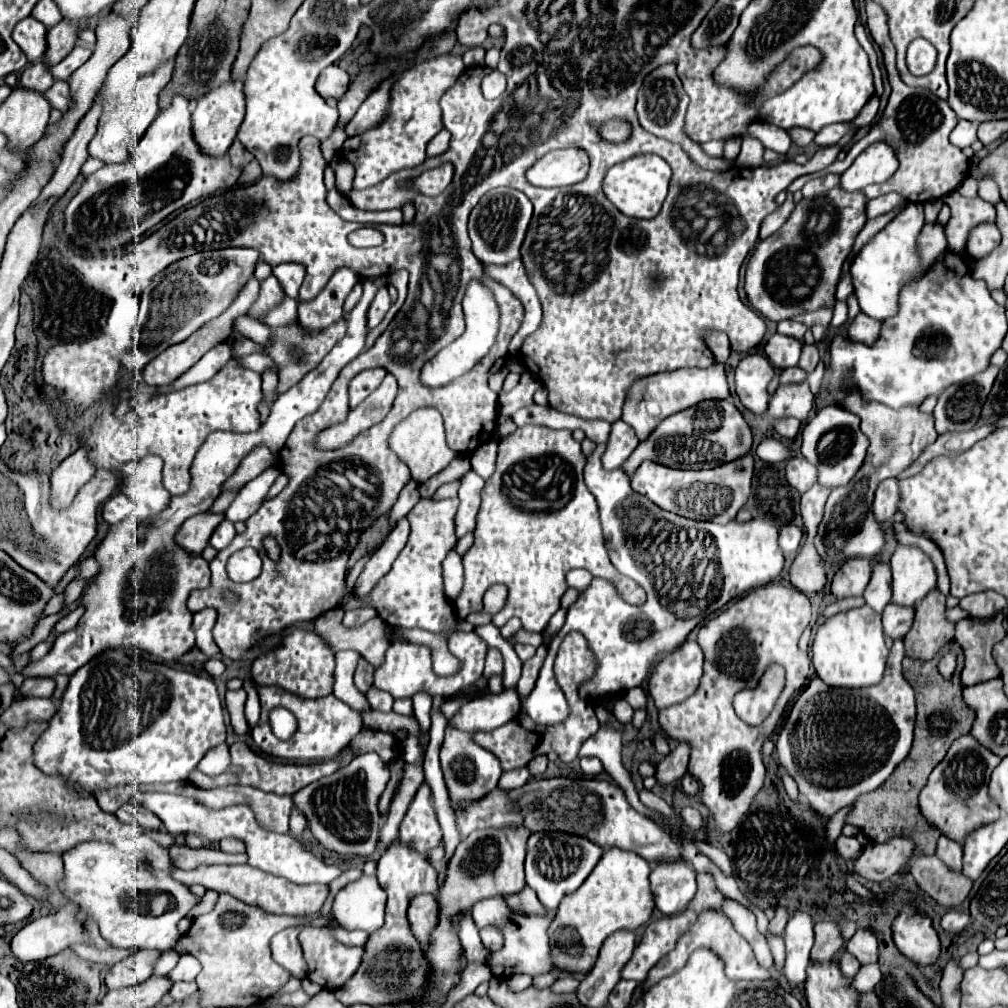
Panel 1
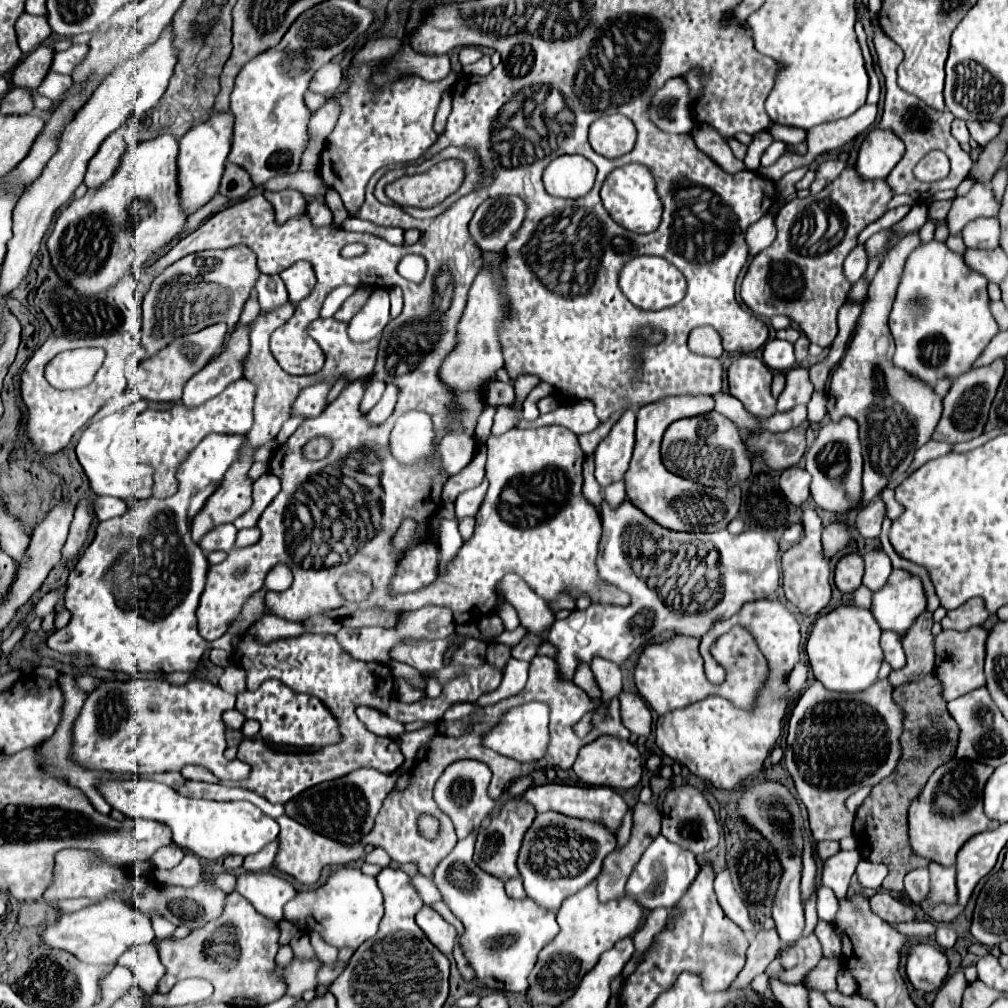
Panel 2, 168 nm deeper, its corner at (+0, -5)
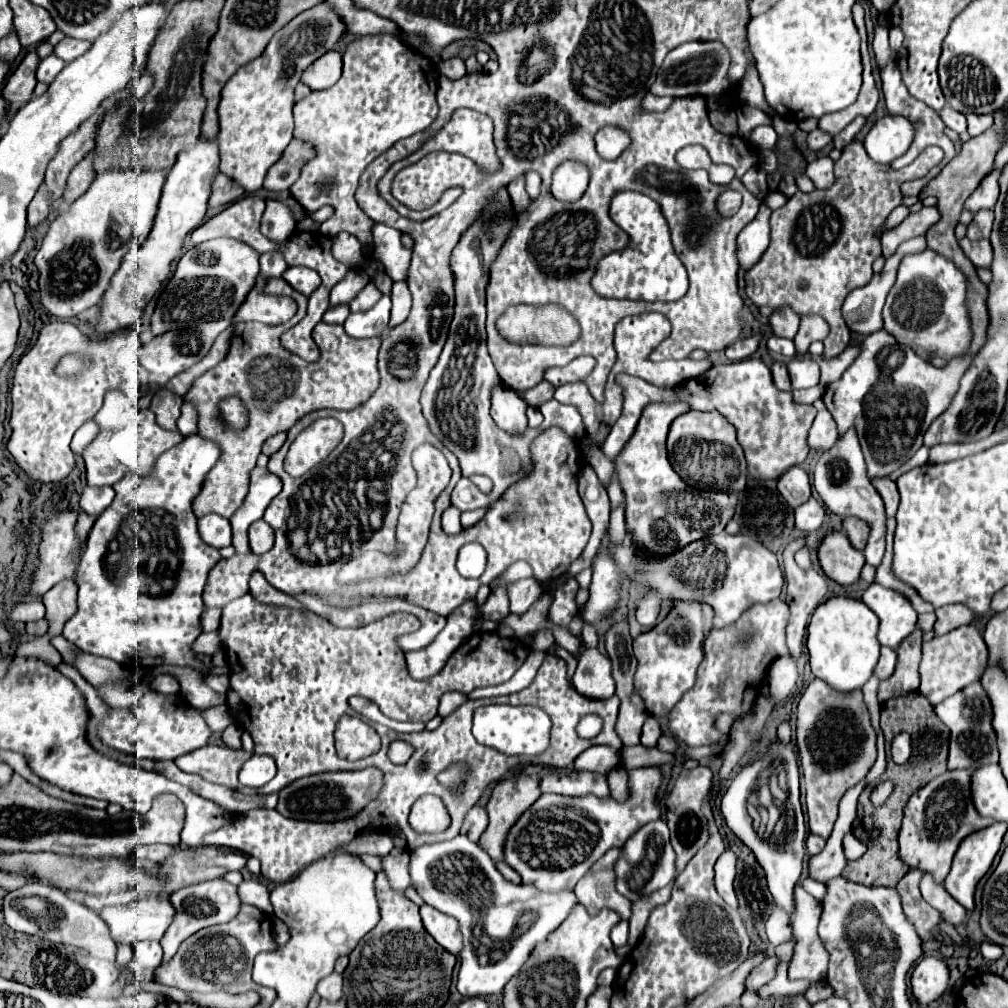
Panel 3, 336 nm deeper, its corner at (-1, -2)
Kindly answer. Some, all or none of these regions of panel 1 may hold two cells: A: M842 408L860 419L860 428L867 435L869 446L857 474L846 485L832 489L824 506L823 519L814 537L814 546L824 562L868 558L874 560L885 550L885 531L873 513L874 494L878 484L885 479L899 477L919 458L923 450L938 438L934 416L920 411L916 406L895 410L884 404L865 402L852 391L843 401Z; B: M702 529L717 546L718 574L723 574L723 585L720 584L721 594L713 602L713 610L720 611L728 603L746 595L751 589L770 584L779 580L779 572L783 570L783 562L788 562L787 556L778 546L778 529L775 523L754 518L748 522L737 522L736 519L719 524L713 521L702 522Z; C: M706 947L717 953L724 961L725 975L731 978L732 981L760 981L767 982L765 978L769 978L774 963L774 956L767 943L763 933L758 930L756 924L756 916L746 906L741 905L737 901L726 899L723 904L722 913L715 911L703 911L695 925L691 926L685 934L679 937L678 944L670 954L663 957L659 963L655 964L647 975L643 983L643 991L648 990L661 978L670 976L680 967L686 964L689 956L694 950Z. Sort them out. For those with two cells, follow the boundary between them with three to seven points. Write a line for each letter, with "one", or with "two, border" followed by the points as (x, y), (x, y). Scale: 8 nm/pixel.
A: one
B: one
C: two, border (723, 912), (734, 929), (750, 946), (758, 962), (763, 967), (770, 969)

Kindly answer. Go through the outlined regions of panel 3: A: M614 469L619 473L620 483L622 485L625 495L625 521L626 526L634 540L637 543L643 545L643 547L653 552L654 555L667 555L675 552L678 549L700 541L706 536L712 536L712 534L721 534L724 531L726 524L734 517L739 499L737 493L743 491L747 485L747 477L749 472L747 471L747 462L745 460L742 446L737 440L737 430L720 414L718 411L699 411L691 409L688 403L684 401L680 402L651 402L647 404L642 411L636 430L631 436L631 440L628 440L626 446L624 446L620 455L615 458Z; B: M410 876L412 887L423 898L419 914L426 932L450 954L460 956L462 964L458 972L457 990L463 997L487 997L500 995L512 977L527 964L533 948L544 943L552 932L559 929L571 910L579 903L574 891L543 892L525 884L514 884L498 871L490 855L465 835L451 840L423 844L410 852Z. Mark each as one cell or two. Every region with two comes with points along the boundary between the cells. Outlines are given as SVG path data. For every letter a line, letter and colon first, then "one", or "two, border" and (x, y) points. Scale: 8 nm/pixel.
A: two, border (690, 409), (678, 415), (669, 425), (666, 434), (667, 460), (690, 486), (736, 493)
B: two, border (425, 903), (445, 914), (451, 915), (456, 920), (462, 936), (462, 946), (459, 954)

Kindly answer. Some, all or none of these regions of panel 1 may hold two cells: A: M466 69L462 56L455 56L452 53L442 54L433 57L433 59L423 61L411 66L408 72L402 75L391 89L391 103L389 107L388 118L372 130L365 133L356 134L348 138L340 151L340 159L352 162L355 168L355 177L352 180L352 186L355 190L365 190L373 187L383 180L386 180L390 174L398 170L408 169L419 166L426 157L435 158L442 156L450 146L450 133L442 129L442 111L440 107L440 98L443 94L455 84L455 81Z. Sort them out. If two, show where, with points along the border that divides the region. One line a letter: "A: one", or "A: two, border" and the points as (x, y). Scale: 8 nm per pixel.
A: two, border (442, 129), (427, 143), (425, 147), (426, 156)

